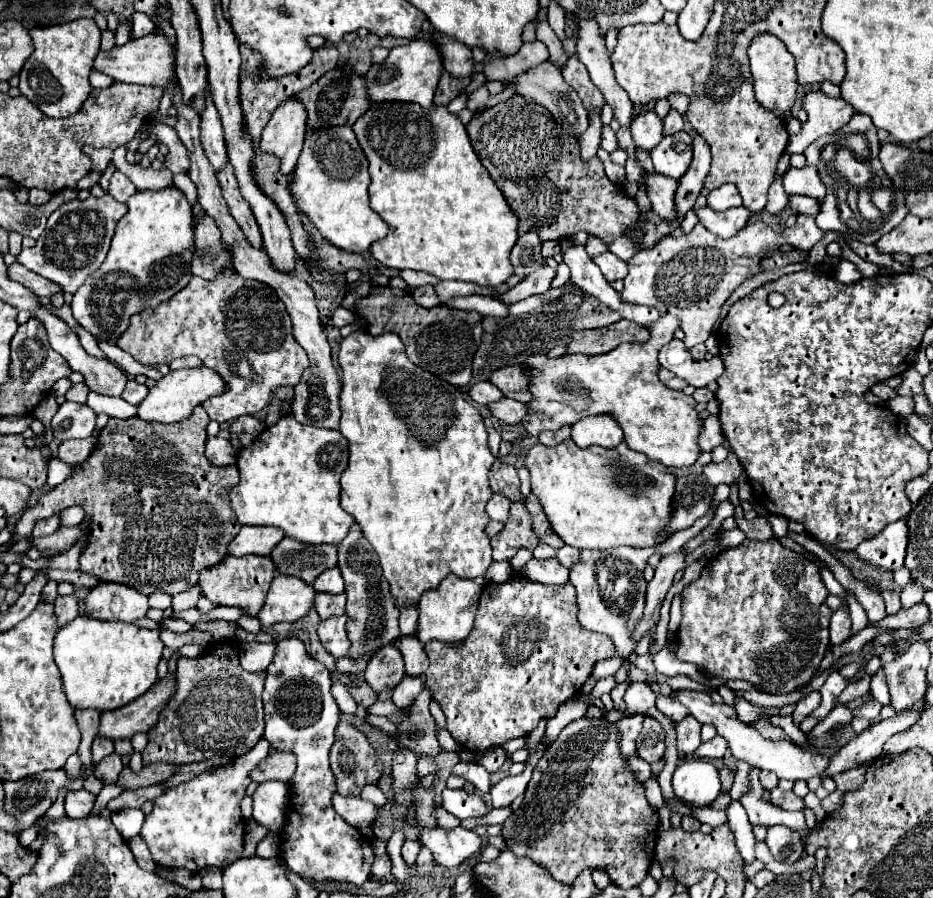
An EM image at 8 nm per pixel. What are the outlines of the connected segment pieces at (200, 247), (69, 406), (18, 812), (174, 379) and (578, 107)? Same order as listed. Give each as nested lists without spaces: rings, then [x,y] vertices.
[[[194,216],[194,254],[190,266],[192,274],[204,280],[214,280],[222,268],[234,268],[220,230],[210,216]]]
[[[64,402],[52,418],[52,430],[56,440],[88,438],[96,426],[96,412],[88,404]]]
[[[62,768],[46,770],[42,774],[36,774],[18,782],[6,782],[4,808],[26,830],[36,822],[36,818],[46,814],[46,810],[52,806],[54,798],[58,796],[58,790],[62,786],[68,786],[68,782],[70,778]]]
[[[208,366],[182,368],[182,370],[176,370],[176,372],[168,372],[162,380],[156,382],[154,388],[150,388],[148,396],[138,406],[138,418],[148,420],[148,422],[162,422],[162,424],[180,422],[186,416],[190,416],[190,412],[198,404],[206,402],[210,396],[220,396],[226,390],[228,390],[228,384],[222,380],[222,376],[218,376],[218,372],[214,372]]]
[[[544,62],[532,70],[526,70],[524,74],[516,76],[512,80],[514,84],[514,92],[520,94],[522,98],[526,98],[528,102],[534,102],[534,104],[542,104],[544,108],[548,108],[552,112],[552,116],[558,120],[558,124],[562,124],[562,128],[570,134],[574,134],[576,138],[588,128],[588,114],[582,106],[582,100],[578,98],[576,90],[572,86],[568,86],[562,78],[562,72],[550,64],[550,62]]]

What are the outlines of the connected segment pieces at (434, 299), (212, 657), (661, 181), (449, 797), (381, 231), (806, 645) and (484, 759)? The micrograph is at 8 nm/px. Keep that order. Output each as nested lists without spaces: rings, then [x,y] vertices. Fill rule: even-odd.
[[[420,286],[420,288],[416,288],[412,292],[412,298],[422,308],[434,308],[434,306],[440,304],[440,300],[438,300],[438,296],[434,292],[434,286]]]
[[[226,640],[208,646],[196,660],[178,660],[176,694],[162,710],[158,726],[148,732],[148,746],[142,752],[144,766],[158,760],[172,760],[182,766],[210,756],[238,758],[264,736],[262,690],[266,672],[246,672],[238,664],[238,648],[236,640]]]
[[[648,172],[646,180],[646,194],[652,202],[654,212],[662,218],[674,218],[674,188],[678,186],[676,180],[670,180],[658,172]]]
[[[444,788],[442,792],[442,806],[456,818],[480,818],[486,814],[486,804],[480,794],[470,794],[466,790],[450,790]]]
[[[350,126],[306,134],[300,166],[296,166],[294,176],[290,192],[298,212],[306,212],[306,218],[336,248],[366,252],[376,240],[382,240],[388,234],[388,224],[368,204],[368,160]]]
[[[776,538],[768,542],[744,540],[742,546],[720,552],[704,568],[698,580],[682,590],[682,622],[678,630],[678,660],[692,662],[710,674],[730,680],[746,680],[768,694],[794,692],[816,676],[830,648],[828,626],[832,610],[826,606],[828,588],[814,562],[802,560]]]
[[[494,746],[494,748],[486,750],[484,754],[480,754],[480,764],[482,764],[490,774],[494,774],[494,772],[498,772],[498,770],[504,766],[506,758],[508,758],[508,754],[506,754],[500,746]]]

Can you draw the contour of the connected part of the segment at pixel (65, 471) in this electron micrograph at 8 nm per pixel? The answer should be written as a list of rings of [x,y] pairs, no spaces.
[[[50,460],[50,466],[48,466],[48,486],[50,488],[54,488],[54,486],[58,486],[60,482],[64,482],[66,478],[70,478],[72,476],[72,472],[74,472],[74,468],[72,466],[68,466],[68,464],[62,464],[62,462],[58,462],[58,460]]]

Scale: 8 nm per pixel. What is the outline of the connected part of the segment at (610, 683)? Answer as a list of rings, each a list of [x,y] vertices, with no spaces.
[[[608,676],[608,678],[600,678],[598,682],[596,682],[596,686],[594,686],[594,690],[592,690],[592,694],[590,696],[596,696],[596,698],[600,698],[602,694],[610,694],[610,690],[616,686],[616,680],[614,680],[614,676]]]

